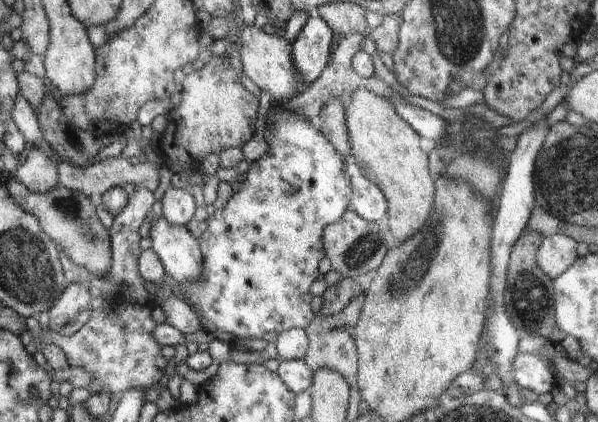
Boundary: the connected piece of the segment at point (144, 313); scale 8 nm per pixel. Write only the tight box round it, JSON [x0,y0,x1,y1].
[42,187,168,396]

